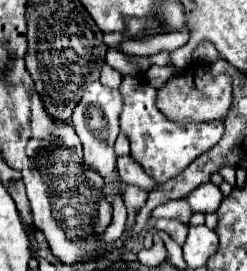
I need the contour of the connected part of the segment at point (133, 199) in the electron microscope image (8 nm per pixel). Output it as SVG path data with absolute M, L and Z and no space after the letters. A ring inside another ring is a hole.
M126 186L126 190L124 190L124 204L126 204L126 210L128 210L126 228L132 228L132 224L136 220L136 214L144 206L146 198L148 198L148 190L144 190L140 186Z

